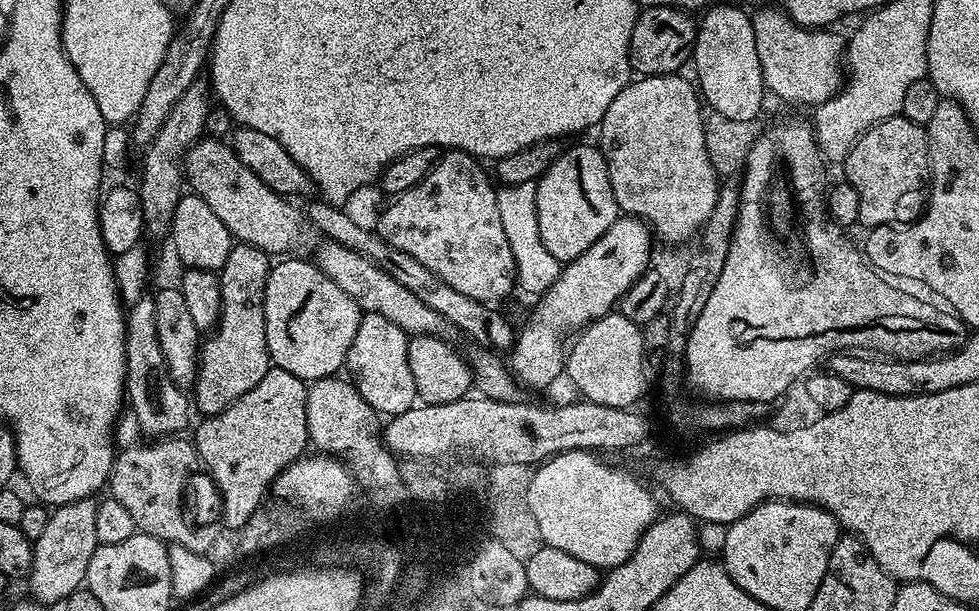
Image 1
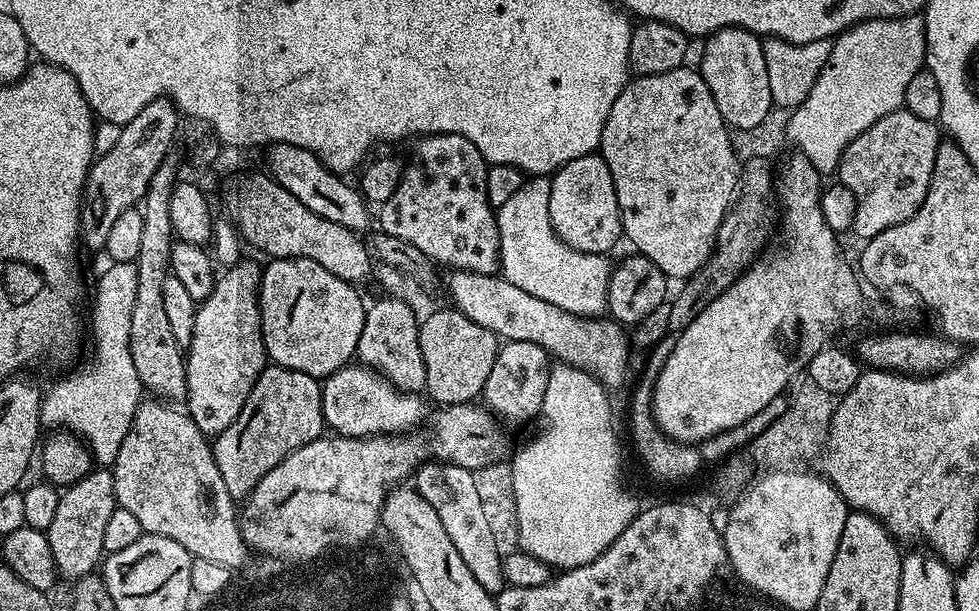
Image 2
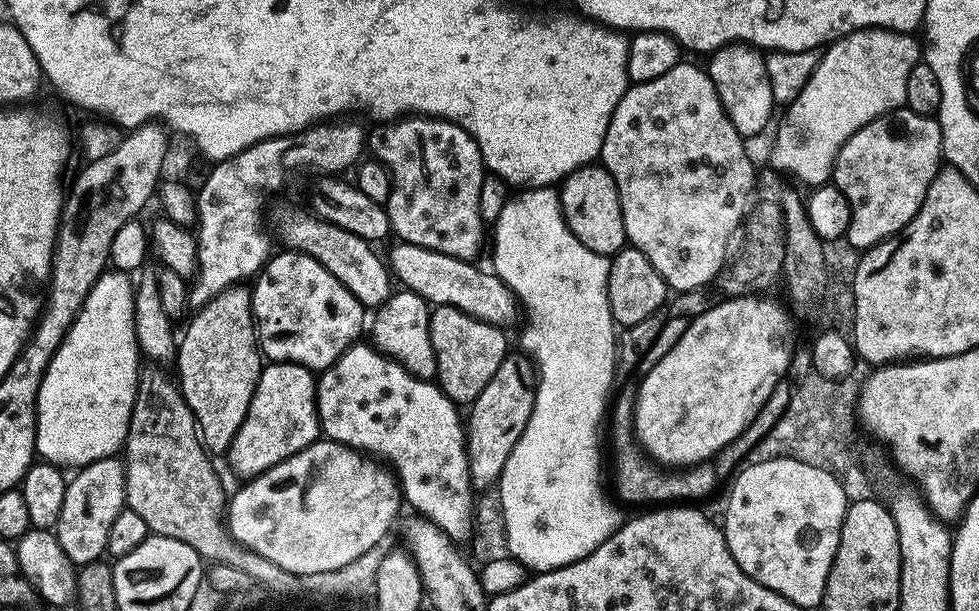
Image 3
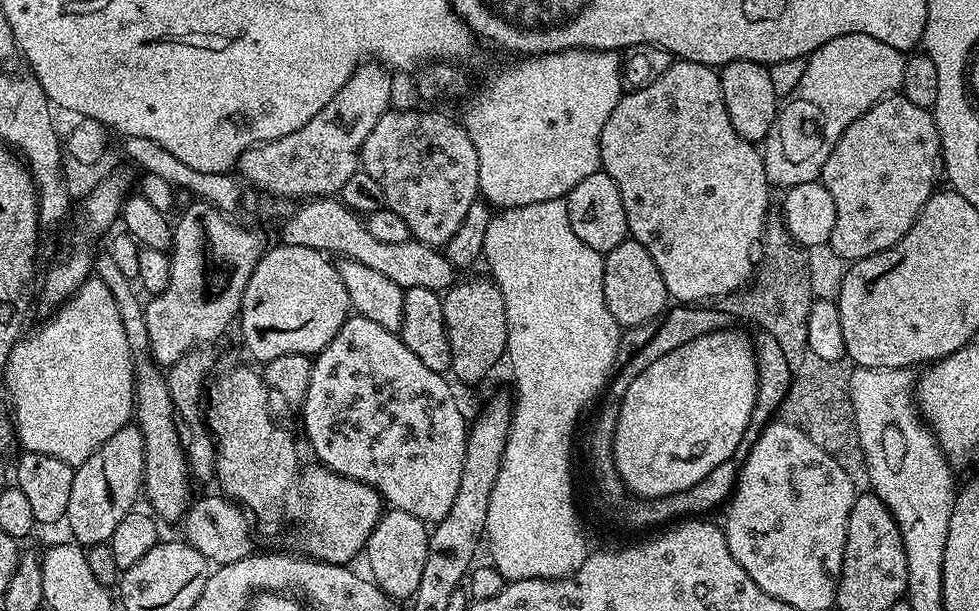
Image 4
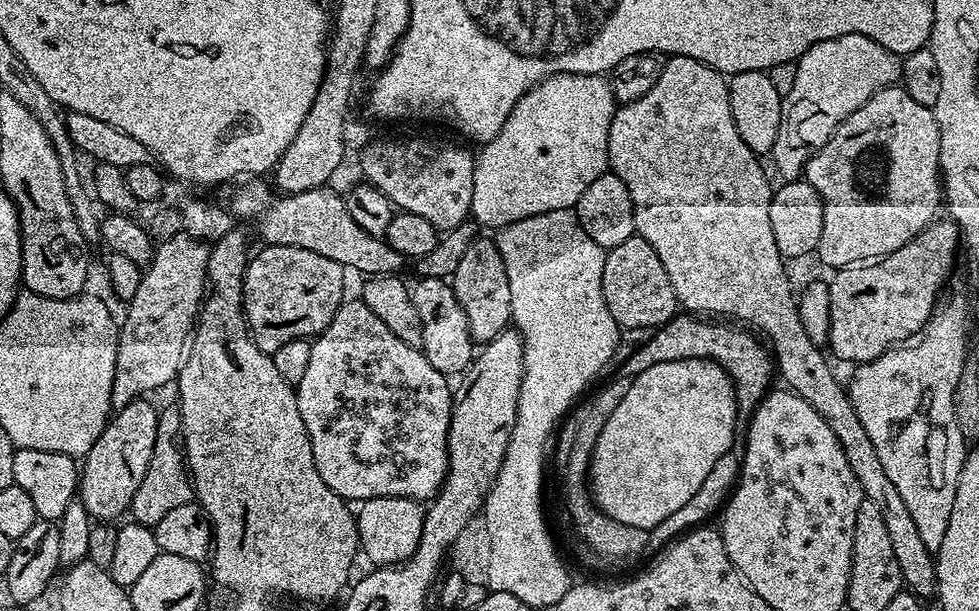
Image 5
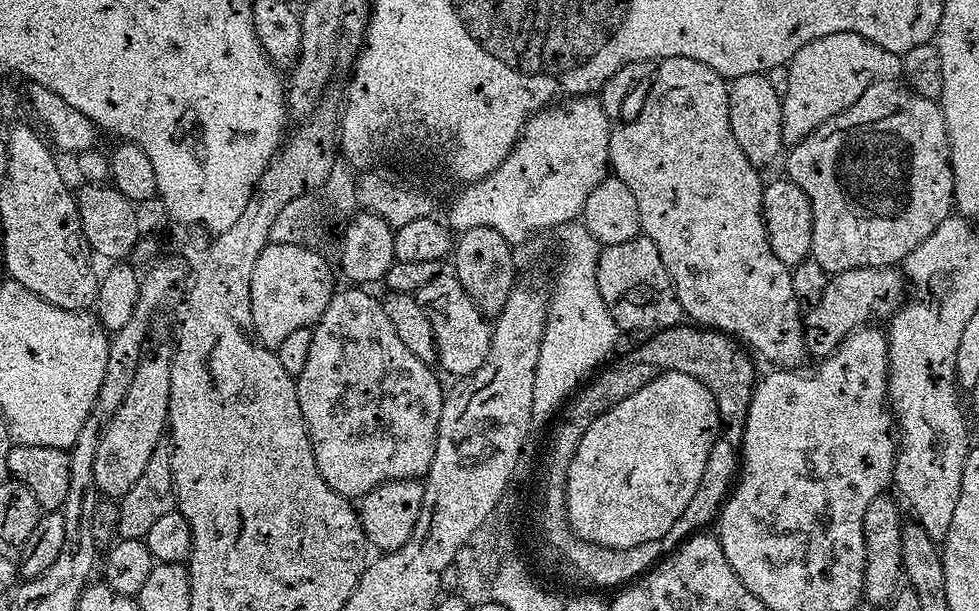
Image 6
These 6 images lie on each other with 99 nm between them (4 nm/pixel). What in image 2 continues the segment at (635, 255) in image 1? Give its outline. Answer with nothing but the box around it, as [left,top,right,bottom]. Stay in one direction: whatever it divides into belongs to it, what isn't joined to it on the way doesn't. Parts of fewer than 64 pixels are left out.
[482,341,550,425]

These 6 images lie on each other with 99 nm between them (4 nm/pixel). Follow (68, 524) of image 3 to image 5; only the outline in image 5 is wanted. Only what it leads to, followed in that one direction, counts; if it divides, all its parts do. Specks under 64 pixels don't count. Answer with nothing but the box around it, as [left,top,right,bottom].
[78,398,160,521]

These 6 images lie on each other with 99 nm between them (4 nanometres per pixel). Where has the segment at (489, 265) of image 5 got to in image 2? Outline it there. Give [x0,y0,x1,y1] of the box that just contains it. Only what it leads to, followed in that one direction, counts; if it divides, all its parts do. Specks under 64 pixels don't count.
[418,307,502,406]

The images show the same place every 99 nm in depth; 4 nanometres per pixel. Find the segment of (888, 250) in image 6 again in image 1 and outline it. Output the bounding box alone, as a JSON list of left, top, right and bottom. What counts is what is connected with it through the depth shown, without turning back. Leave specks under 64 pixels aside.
[842,116,930,228]

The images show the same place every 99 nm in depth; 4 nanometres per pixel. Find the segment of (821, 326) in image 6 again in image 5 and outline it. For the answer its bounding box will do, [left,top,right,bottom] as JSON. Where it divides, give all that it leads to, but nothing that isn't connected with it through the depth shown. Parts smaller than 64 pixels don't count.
[827,218,961,366]

